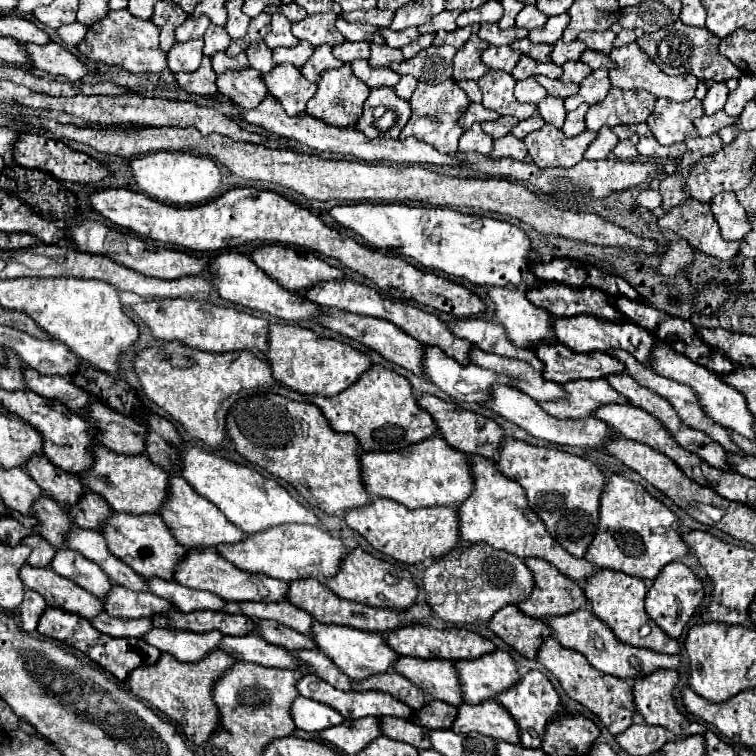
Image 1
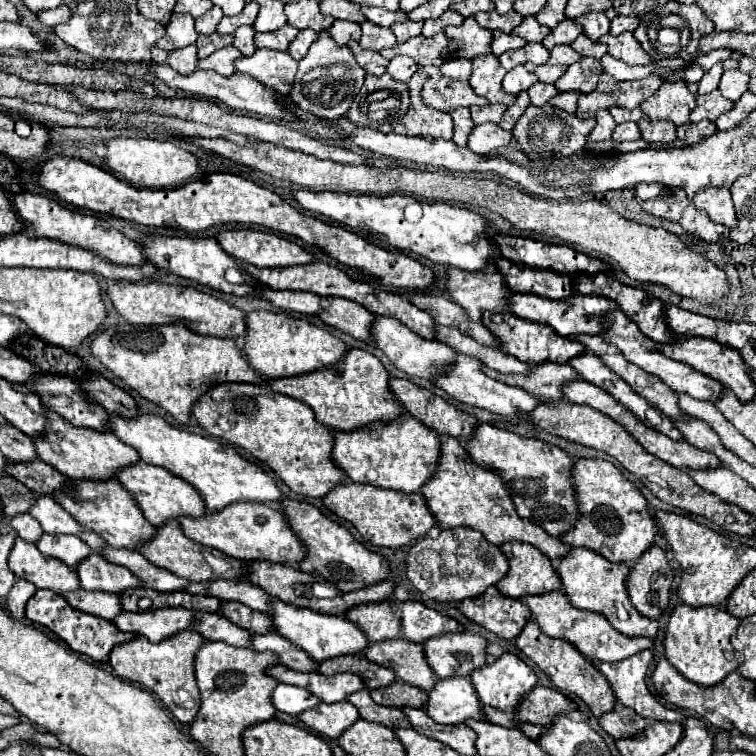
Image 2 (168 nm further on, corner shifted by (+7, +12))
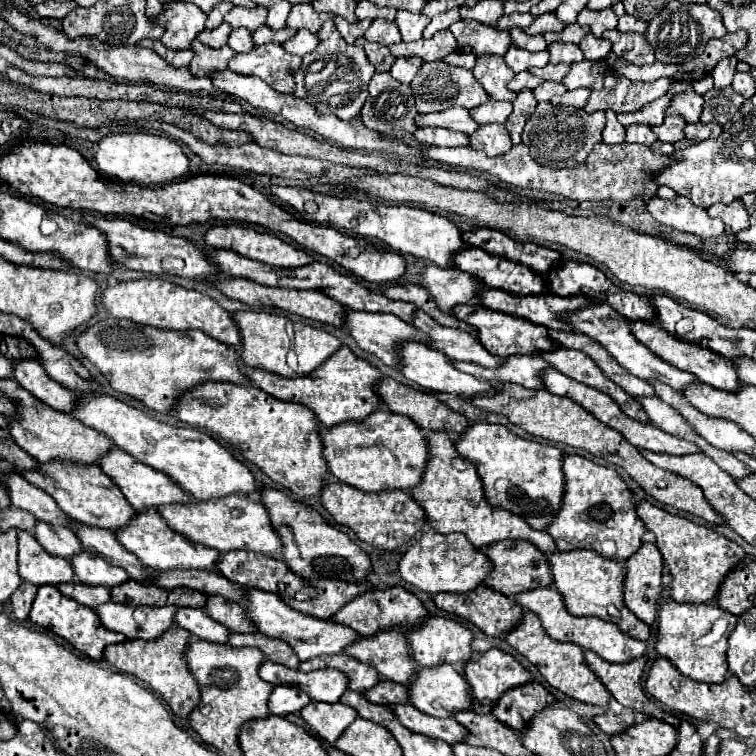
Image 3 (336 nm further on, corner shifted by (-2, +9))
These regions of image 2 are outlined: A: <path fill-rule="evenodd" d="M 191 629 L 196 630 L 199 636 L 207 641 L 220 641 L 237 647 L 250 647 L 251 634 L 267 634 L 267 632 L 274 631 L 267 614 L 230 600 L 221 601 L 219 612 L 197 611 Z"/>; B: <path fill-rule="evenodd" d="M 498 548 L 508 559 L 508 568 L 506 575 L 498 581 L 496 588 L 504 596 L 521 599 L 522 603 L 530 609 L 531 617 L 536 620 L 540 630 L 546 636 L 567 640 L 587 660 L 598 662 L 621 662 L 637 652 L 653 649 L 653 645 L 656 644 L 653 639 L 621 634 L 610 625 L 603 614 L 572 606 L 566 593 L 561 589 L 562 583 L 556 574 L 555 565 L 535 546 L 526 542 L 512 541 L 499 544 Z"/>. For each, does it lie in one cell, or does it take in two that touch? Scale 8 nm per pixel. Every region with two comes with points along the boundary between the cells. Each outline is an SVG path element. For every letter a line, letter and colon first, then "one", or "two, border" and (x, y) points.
A: two, border (218, 613), (221, 613), (227, 619), (251, 633)
B: two, border (560, 589), (551, 589), (543, 593), (529, 594), (520, 598)

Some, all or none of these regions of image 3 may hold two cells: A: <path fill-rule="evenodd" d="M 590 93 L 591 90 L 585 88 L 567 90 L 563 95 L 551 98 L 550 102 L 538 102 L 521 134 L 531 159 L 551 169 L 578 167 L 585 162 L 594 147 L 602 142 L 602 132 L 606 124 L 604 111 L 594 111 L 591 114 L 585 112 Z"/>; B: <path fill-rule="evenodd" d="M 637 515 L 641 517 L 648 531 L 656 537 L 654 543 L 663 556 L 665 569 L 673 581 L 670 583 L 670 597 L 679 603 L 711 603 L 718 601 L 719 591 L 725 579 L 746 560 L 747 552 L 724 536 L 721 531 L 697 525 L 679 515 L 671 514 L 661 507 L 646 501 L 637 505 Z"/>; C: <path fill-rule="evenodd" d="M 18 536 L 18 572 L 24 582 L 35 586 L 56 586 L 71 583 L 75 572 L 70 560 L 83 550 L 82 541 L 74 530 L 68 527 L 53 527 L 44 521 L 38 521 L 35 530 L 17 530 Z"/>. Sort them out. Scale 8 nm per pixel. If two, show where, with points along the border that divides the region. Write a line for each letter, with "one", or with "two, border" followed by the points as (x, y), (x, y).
A: two, border (550, 102), (567, 105), (583, 108)
B: one
C: two, border (32, 532), (36, 540), (49, 553), (69, 560)

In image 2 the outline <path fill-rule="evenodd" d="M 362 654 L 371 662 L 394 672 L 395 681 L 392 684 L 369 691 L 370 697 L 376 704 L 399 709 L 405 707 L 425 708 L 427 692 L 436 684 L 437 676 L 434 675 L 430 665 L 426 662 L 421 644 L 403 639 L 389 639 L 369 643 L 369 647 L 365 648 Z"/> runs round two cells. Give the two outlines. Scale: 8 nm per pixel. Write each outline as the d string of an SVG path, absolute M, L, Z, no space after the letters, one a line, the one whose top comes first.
M403 639L369 643L362 653L366 659L394 672L395 681L420 688L426 693L437 682L421 644Z
M394 681L383 688L375 688L369 693L376 704L399 709L405 707L424 709L427 702L425 691L401 681Z

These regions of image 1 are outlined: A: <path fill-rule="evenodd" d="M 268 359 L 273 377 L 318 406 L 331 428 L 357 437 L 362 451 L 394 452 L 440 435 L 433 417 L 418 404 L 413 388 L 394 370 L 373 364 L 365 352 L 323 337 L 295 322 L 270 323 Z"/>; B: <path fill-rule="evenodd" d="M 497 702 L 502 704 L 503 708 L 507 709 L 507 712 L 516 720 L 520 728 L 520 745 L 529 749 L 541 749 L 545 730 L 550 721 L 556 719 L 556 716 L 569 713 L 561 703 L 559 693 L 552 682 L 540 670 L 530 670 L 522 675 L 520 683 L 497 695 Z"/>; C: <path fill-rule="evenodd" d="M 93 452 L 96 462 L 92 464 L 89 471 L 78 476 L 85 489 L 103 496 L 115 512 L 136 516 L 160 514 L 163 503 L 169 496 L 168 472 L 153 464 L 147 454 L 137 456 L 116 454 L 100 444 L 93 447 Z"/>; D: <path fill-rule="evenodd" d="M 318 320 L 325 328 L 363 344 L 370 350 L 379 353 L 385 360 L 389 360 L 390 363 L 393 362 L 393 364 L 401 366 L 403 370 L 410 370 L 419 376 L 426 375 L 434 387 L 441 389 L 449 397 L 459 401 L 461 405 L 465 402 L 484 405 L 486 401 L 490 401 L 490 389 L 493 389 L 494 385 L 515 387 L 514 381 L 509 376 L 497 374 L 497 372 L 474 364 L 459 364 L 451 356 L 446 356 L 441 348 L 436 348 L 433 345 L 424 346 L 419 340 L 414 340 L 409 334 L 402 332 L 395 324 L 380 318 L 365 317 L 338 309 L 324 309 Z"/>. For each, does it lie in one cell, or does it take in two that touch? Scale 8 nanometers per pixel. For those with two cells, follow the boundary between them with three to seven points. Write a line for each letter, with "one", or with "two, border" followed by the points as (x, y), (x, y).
A: two, border (373, 365), (347, 389), (335, 395), (304, 395)
B: one
C: one
D: two, border (424, 346), (422, 353), (422, 370), (424, 374)

